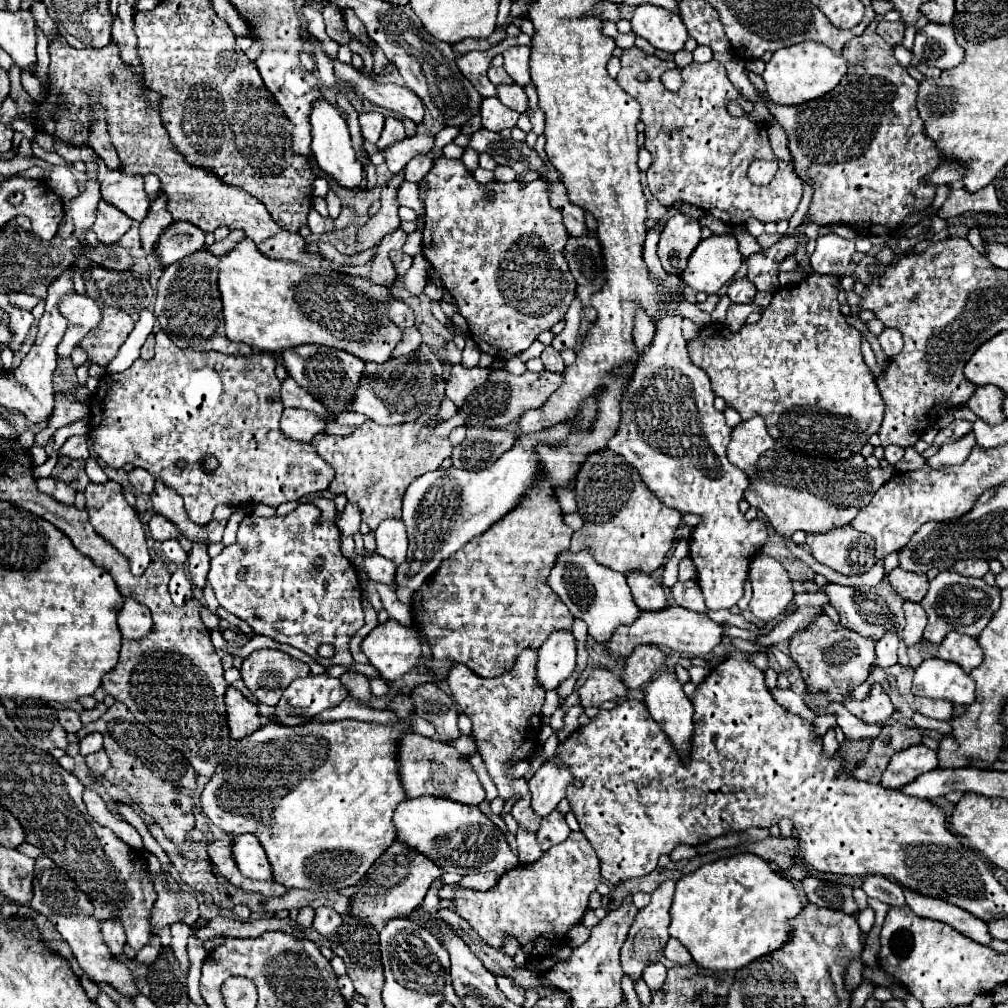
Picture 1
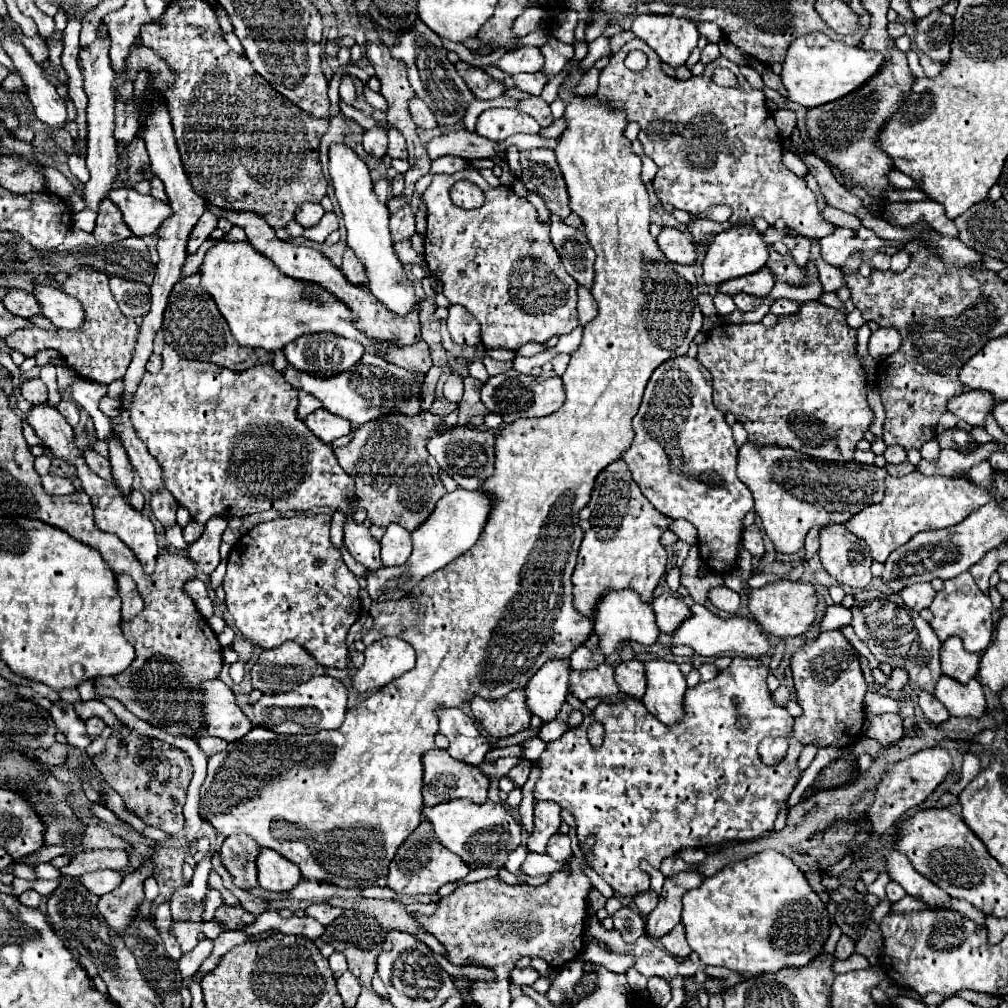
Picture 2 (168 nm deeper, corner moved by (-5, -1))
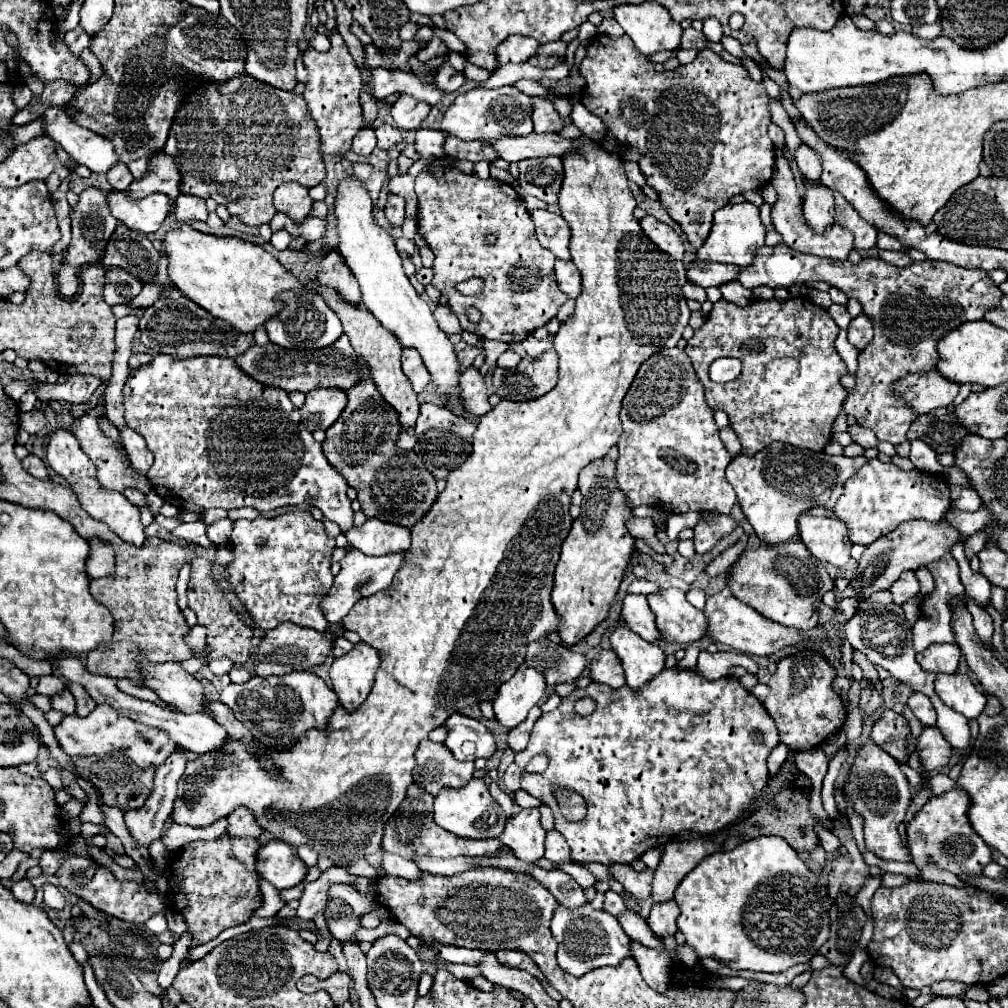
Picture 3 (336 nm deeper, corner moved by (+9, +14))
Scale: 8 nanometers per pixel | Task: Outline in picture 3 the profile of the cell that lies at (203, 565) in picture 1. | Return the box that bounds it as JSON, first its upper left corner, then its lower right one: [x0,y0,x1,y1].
[172,521,210,547]

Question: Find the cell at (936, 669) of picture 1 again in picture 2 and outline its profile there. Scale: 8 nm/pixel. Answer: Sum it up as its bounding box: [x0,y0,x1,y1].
[934,676,986,718]

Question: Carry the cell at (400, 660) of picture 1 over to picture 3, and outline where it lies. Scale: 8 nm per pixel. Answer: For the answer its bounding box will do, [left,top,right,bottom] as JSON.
[330,645,380,711]

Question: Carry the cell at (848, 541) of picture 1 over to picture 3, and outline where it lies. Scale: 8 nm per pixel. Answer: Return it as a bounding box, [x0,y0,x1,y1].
[798,513,850,567]

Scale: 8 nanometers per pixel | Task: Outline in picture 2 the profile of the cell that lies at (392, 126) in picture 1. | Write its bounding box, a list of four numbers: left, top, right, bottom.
[388,124,408,158]

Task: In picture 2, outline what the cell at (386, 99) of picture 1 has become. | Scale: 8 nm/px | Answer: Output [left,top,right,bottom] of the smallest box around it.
[410,98,436,128]

